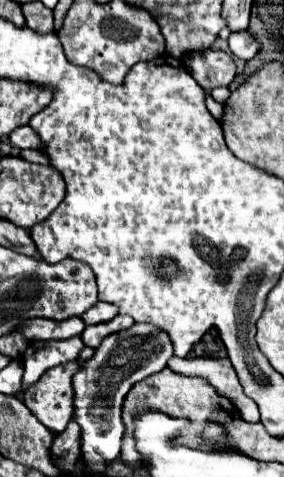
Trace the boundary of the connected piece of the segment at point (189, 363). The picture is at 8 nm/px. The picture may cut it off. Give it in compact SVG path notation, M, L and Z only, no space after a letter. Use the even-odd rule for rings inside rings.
M173 356L169 360L169 368L177 374L183 374L183 376L199 376L199 378L205 378L211 382L211 386L225 398L229 398L241 418L245 418L245 422L259 422L259 410L257 410L257 404L245 396L241 384L239 384L239 378L231 362L227 358L219 360L219 358L179 358L179 356Z

